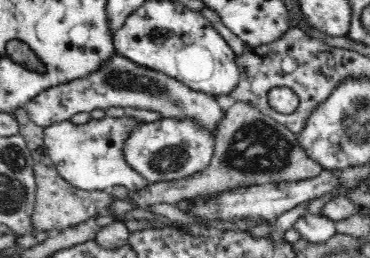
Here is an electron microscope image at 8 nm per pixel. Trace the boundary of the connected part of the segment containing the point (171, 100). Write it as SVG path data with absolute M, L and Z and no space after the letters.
M118 53L108 57L108 61L104 61L98 71L92 71L92 75L42 91L38 97L30 99L30 103L26 103L24 109L28 111L28 117L32 123L46 129L56 123L66 123L78 113L84 113L84 111L92 113L96 109L108 111L110 107L112 109L114 107L144 109L144 111L158 113L160 119L190 121L190 123L196 123L196 127L200 127L204 133L212 137L220 133L220 127L228 115L224 107L216 101L216 95L210 95L206 91L194 91L188 85L180 83L178 79L168 77L162 71L136 65Z

